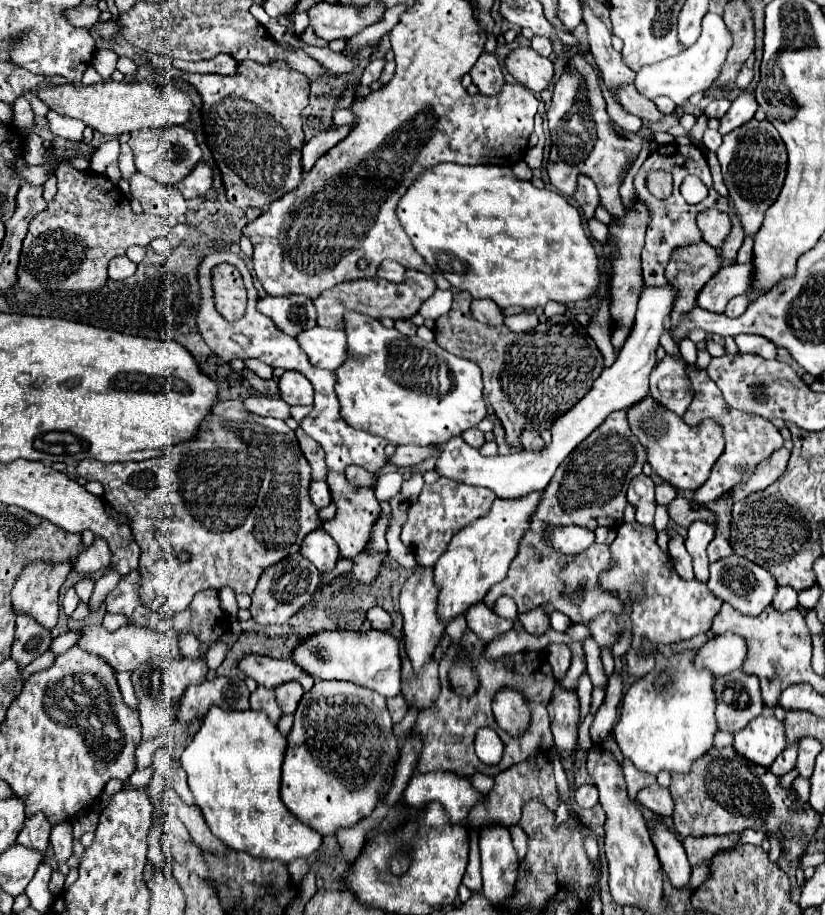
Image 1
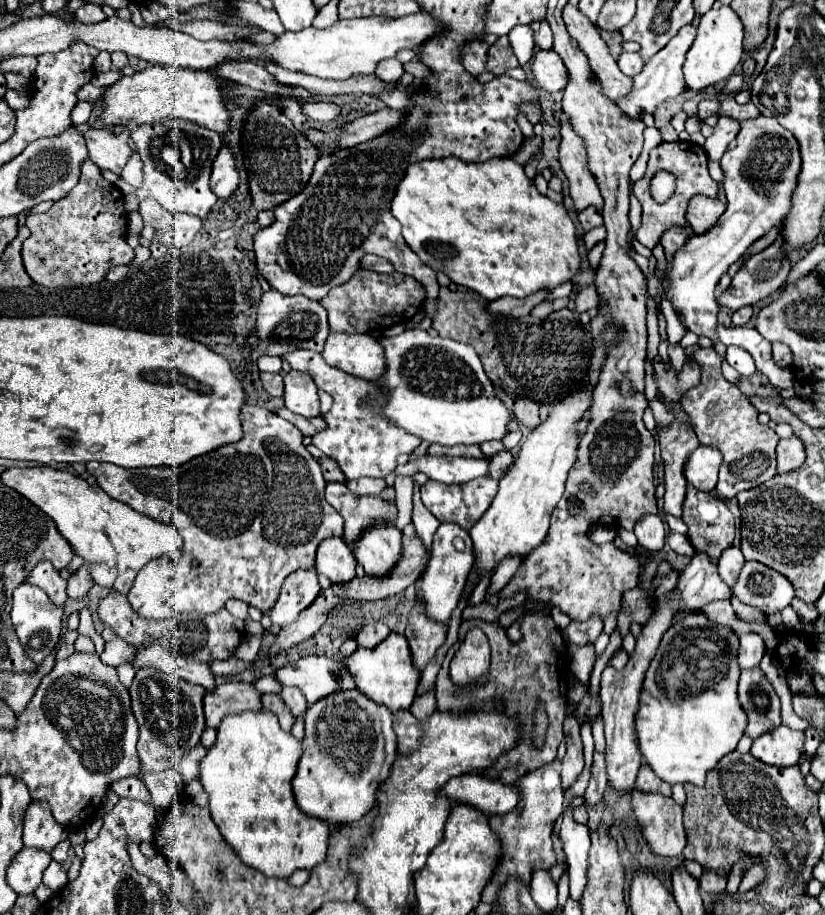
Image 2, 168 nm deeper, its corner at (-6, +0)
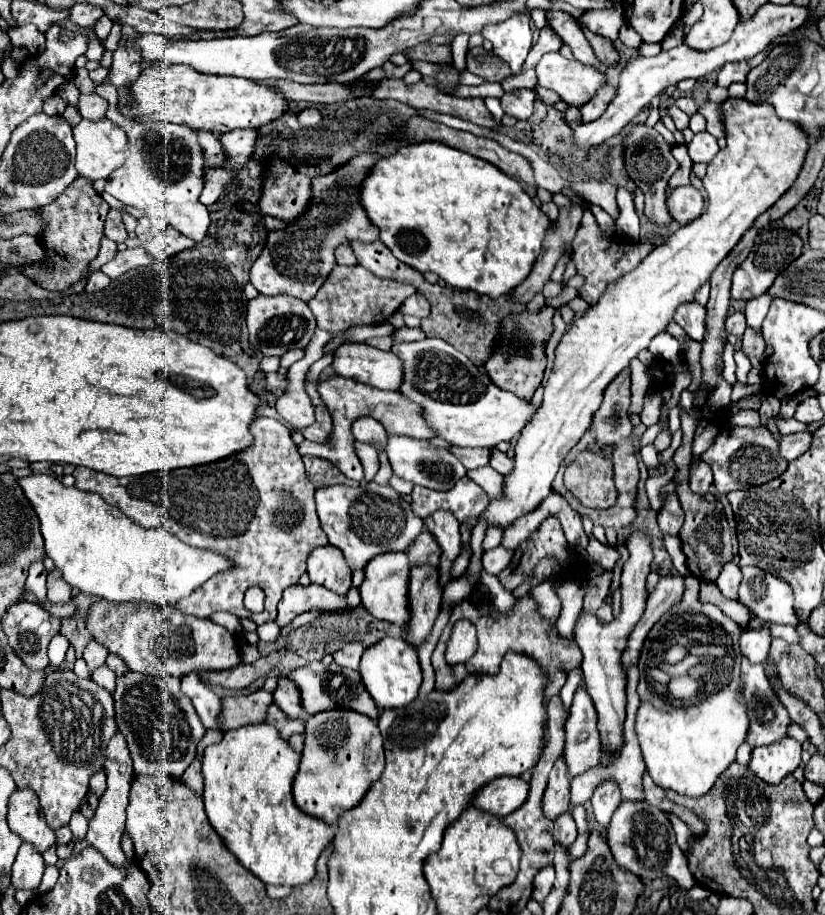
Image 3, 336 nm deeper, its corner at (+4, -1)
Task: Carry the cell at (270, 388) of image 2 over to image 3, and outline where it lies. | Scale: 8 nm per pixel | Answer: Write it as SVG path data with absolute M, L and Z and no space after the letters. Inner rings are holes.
M269 373L267 375L267 387L271 393L275 393L277 397L281 397L287 391L287 379L281 373Z

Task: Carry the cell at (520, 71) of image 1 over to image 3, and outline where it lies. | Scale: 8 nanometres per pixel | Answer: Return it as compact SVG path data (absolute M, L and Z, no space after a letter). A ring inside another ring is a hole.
M547 53L537 63L539 85L553 89L561 101L573 107L585 105L595 97L601 85L607 85L607 75L591 65L569 61L561 53Z

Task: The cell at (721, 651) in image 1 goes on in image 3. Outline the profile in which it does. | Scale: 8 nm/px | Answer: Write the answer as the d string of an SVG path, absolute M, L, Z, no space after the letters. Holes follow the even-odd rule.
M763 625L763 629L747 629L741 635L739 643L741 643L741 653L751 663L765 663L771 645L771 631L767 625Z

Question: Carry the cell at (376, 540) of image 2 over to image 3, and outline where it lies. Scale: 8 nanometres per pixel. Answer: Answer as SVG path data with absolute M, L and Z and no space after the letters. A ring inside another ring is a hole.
M383 553L377 555L369 565L365 567L365 581L359 587L361 591L361 603L363 607L377 619L393 623L401 629L401 633L407 633L407 623L411 619L409 609L409 559L405 553Z

